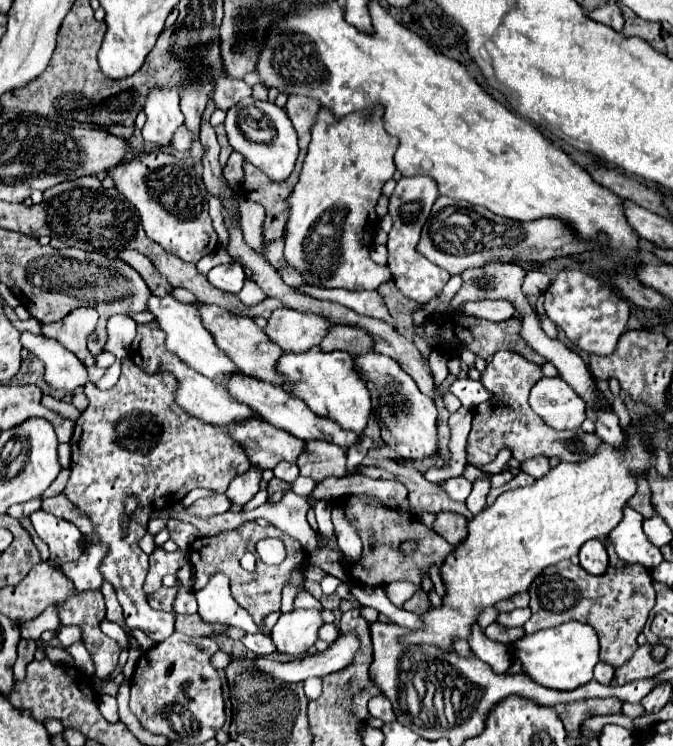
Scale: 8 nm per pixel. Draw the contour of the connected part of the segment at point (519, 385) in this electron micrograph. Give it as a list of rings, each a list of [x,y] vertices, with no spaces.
[[[498,351],[492,357],[480,377],[480,383],[492,393],[492,399],[476,407],[478,415],[474,415],[472,419],[472,431],[466,445],[470,465],[482,467],[494,461],[502,447],[510,449],[512,457],[518,461],[526,461],[536,455],[558,457],[560,461],[582,461],[584,457],[592,457],[592,453],[596,453],[596,445],[600,445],[600,439],[594,433],[584,433],[580,427],[556,431],[532,411],[532,407],[528,405],[528,393],[532,385],[538,383],[542,377],[544,375],[540,365],[526,361],[514,351]]]

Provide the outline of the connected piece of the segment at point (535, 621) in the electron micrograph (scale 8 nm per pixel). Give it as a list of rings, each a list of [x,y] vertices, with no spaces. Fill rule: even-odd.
[[[560,561],[560,565],[544,569],[530,585],[532,617],[524,625],[526,633],[556,627],[566,621],[588,623],[600,637],[600,659],[612,667],[626,663],[636,651],[636,637],[642,631],[650,609],[654,607],[654,587],[650,571],[642,565],[628,565],[624,569],[608,567],[600,577],[586,573],[580,565]]]

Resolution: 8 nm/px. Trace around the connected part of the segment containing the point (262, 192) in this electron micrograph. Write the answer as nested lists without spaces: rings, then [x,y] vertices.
[[[300,151],[298,161],[296,161],[296,169],[284,181],[272,181],[254,165],[250,165],[250,163],[244,165],[244,169],[246,169],[244,195],[248,199],[260,203],[266,209],[264,237],[270,241],[282,237],[282,231],[288,221],[288,195],[292,193],[294,185],[298,183],[304,157],[306,157],[306,151]]]

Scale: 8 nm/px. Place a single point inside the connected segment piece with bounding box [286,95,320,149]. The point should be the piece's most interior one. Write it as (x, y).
(301, 110)

